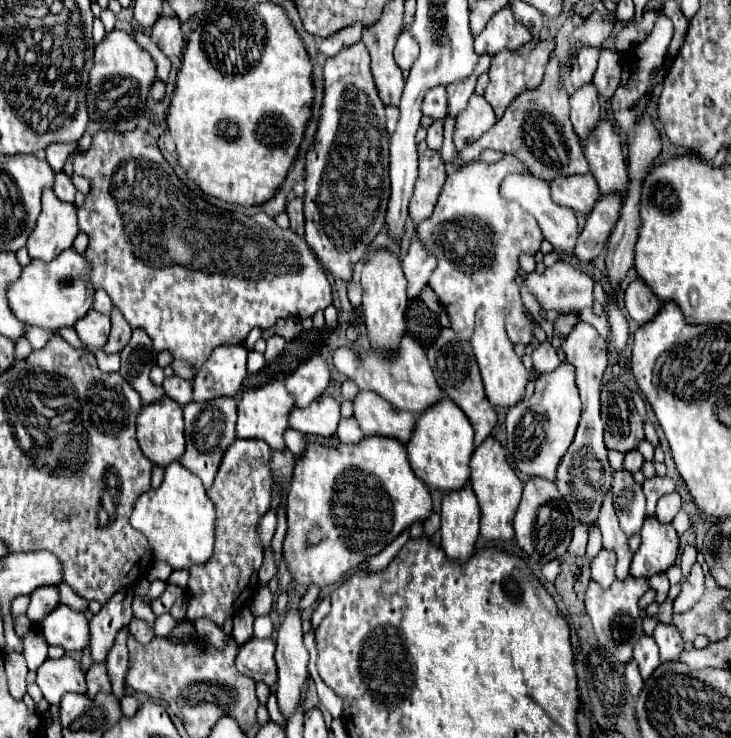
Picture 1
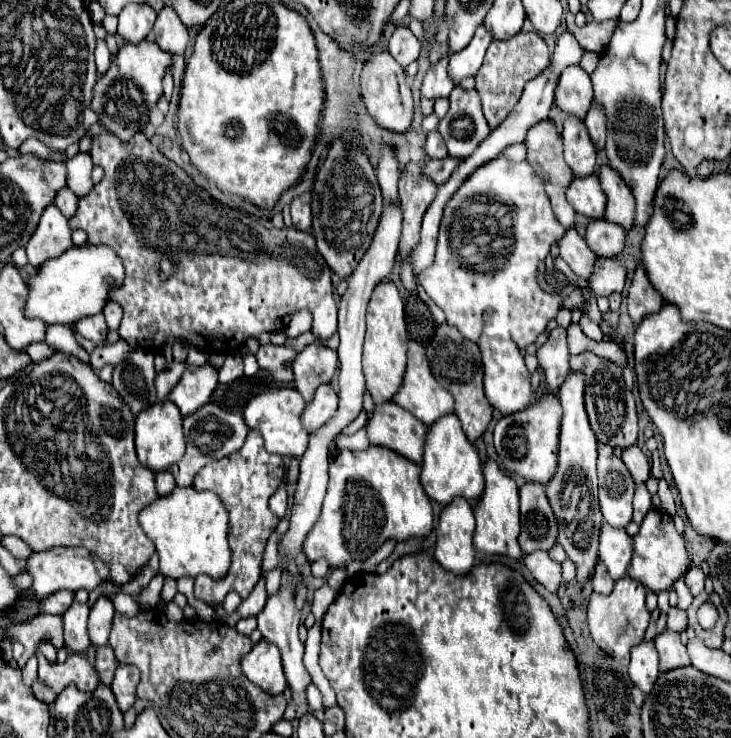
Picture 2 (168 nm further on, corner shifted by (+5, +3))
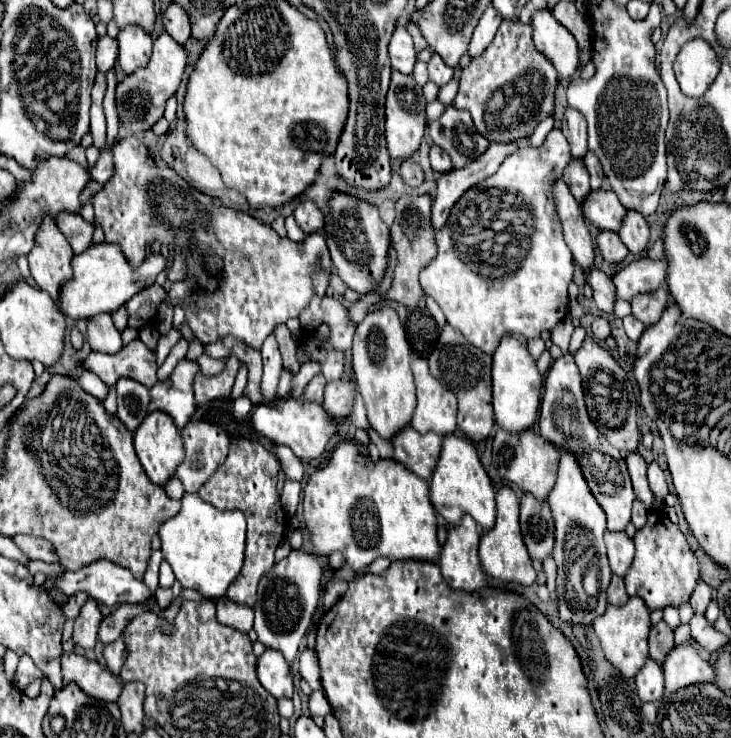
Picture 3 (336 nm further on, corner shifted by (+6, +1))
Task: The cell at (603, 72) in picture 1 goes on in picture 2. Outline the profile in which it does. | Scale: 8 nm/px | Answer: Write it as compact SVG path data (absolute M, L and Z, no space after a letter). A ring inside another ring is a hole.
M594 108L590 110L590 114L586 116L586 128L588 128L588 134L590 134L590 140L596 144L596 150L602 150L604 148L604 142L606 142L606 130L604 130L604 114L600 108Z

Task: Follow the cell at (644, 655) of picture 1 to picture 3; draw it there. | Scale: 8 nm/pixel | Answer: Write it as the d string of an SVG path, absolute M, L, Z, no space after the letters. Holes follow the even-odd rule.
M647 658L645 666L635 676L637 694L641 702L659 702L663 696L663 670L653 662L653 658Z

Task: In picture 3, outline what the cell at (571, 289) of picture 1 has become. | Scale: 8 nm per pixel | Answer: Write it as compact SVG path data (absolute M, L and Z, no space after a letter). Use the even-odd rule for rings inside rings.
M639 258L623 266L619 272L611 276L611 282L615 284L617 298L631 300L635 294L651 292L665 284L665 258L649 260Z

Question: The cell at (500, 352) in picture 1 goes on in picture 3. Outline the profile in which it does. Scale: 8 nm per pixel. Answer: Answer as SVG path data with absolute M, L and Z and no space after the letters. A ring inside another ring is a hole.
M503 334L497 350L493 352L491 372L493 372L493 408L495 408L497 424L509 432L521 432L525 428L535 426L539 404L541 404L543 376L539 374L529 350L517 338Z

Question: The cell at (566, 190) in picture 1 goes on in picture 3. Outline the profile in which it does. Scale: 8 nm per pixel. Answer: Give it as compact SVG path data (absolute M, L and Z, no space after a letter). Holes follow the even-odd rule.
M591 190L585 196L581 210L587 222L595 224L601 230L611 230L611 232L619 230L617 226L625 216L625 208L613 190Z

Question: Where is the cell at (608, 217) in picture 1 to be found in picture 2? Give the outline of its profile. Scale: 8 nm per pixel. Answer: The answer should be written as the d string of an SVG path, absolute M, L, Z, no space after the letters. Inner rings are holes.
M592 220L586 230L586 244L600 258L622 254L626 246L626 232L608 220Z

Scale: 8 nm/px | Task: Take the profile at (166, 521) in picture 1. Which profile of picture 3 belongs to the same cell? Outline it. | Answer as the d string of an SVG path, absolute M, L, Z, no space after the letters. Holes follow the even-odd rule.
M185 494L181 510L159 526L161 552L183 588L193 588L203 596L219 598L227 592L227 586L243 566L245 532L247 522L241 510L217 510L197 494Z

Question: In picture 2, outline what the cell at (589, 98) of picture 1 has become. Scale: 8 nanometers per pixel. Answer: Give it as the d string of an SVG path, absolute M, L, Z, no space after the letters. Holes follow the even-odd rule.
M566 120L562 138L564 138L564 158L566 158L566 164L572 168L574 176L586 178L594 174L596 148L588 138L584 122Z

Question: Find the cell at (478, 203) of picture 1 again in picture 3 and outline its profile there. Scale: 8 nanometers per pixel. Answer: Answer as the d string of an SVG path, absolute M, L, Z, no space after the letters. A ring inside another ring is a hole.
M553 128L539 148L521 144L515 154L509 154L501 162L493 176L469 188L457 200L449 220L435 234L437 256L421 270L421 286L439 304L447 322L487 354L495 350L503 332L539 338L541 332L553 330L567 314L567 286L573 280L573 256L563 240L551 184L563 174L569 158L569 142L559 128Z

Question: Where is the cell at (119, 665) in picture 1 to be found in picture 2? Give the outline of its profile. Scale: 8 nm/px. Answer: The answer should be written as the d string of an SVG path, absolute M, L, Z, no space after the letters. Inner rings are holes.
M120 664L118 666L110 688L112 688L112 692L116 696L116 702L118 702L118 706L120 706L122 712L126 712L126 710L130 710L134 706L138 682L140 682L138 668L128 666L128 664Z

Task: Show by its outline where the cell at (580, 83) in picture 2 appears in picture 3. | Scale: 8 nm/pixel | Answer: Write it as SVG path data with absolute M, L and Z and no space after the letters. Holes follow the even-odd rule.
M571 106L565 110L565 120L561 126L567 142L571 144L571 156L583 158L587 152L587 122Z

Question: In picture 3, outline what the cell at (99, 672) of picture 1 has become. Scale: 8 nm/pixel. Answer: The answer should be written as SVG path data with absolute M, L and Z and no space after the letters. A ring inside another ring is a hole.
M115 640L115 642L109 642L105 644L105 650L103 650L103 658L105 658L105 664L107 668L119 676L119 670L125 662L125 656L127 656L127 650L125 650L125 644L123 640Z

